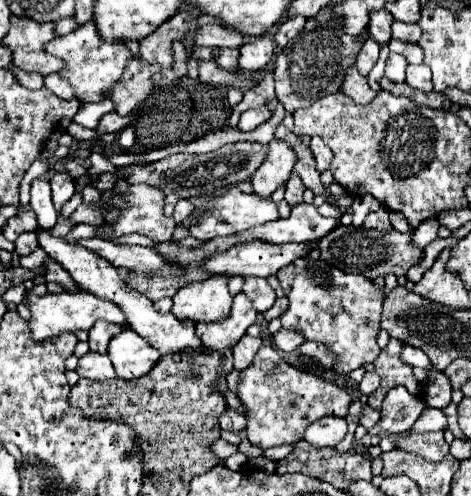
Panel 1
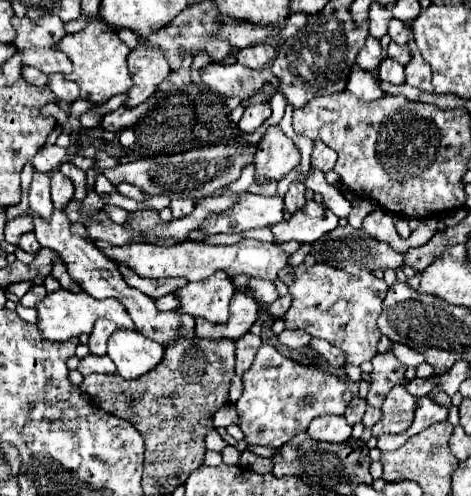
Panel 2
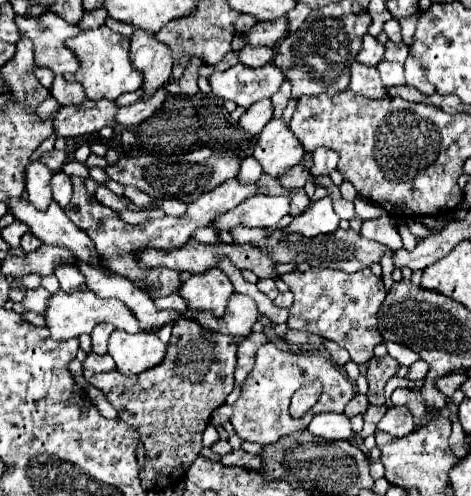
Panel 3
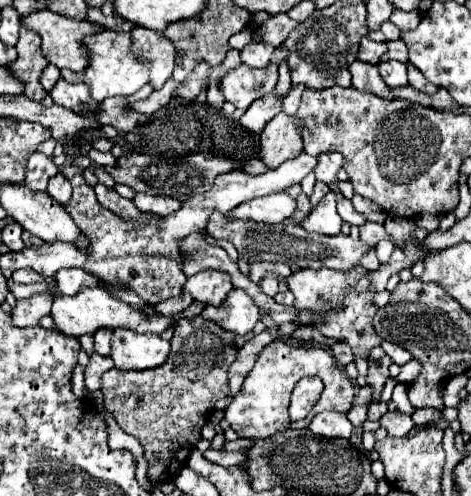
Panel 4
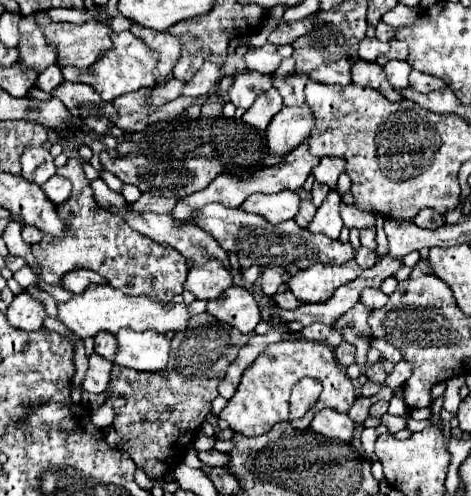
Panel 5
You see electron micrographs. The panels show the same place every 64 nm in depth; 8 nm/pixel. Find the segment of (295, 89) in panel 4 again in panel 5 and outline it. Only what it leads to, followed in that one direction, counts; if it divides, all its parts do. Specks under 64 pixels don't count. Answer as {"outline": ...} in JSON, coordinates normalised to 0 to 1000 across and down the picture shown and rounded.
{"outline":[[[577,149],[577,173],[599,190],[603,210],[607,214],[628,214],[628,210],[645,210],[645,169],[650,169],[654,153],[645,149],[616,149],[607,157],[590,157]]]}

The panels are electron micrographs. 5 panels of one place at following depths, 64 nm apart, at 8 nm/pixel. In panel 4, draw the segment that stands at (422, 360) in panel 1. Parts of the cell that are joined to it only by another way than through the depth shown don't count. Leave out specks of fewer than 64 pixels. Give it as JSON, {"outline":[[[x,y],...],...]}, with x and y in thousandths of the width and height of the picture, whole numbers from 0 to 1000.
{"outline":[[[815,685],[807,698],[811,698],[811,706],[832,722],[832,730],[845,734],[845,738],[862,734],[866,726],[875,726],[875,714],[870,714],[866,706],[858,706],[858,702],[849,702],[849,698],[832,694],[832,690],[820,690],[820,685]]]}

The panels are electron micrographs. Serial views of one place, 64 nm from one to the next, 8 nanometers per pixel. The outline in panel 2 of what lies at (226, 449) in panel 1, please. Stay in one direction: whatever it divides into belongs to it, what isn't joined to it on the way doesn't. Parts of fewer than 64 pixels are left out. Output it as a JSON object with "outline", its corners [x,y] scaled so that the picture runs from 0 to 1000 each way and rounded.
{"outline":[[[450,863],[450,867],[437,875],[437,903],[442,903],[442,907],[454,907],[454,911],[471,911],[476,899],[480,899],[480,891],[476,891],[471,879],[459,871],[459,863]]]}

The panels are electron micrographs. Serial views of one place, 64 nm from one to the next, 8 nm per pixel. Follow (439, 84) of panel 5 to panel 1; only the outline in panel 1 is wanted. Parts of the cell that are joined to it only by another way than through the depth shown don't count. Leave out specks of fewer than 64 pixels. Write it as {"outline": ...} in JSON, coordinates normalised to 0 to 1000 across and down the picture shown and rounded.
{"outline":[[[896,125],[887,133],[866,133],[862,137],[862,169],[875,177],[887,177],[896,185],[917,185],[917,145],[913,137]]]}

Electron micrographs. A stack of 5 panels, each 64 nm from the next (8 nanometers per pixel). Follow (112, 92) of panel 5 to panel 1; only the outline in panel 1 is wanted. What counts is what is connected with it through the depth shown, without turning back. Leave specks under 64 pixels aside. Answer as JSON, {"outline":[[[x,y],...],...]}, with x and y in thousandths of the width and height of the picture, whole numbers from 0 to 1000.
{"outline":[[[200,40],[166,52],[157,65],[140,73],[123,73],[106,81],[98,93],[98,105],[132,117],[140,125],[140,137],[127,145],[136,161],[144,161],[157,177],[157,190],[170,206],[217,206],[225,198],[225,185],[238,181],[268,137],[268,121],[280,117],[276,101],[263,93],[263,85],[229,85],[204,65]]]}

